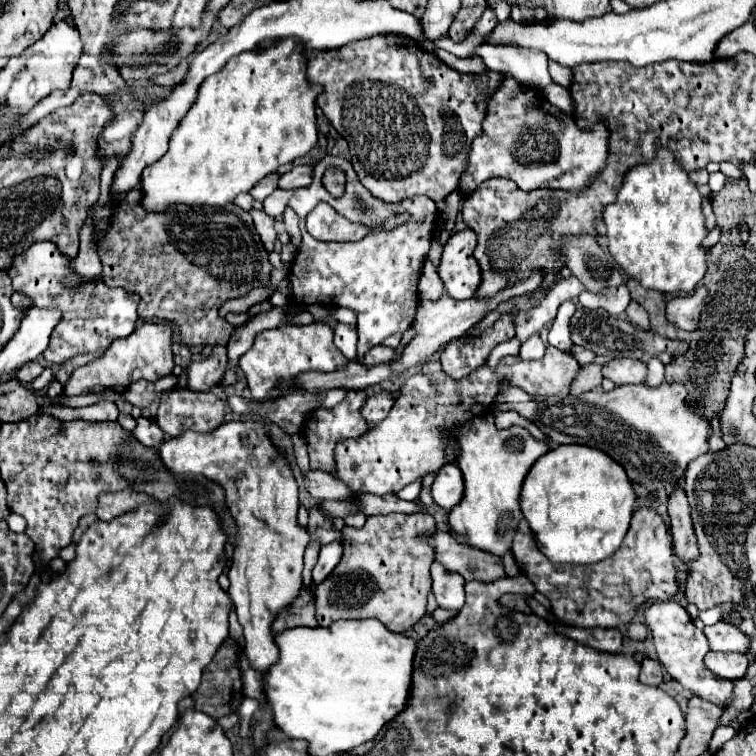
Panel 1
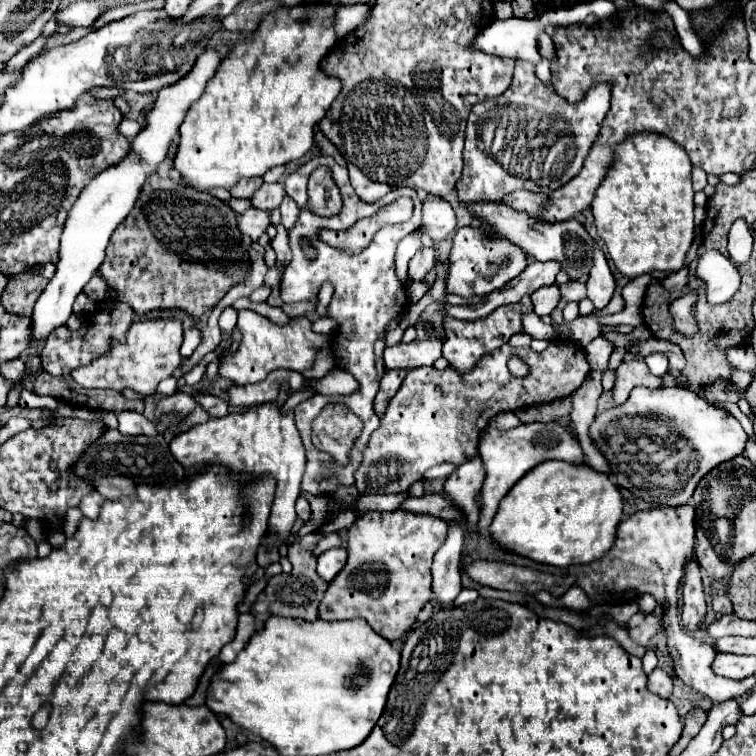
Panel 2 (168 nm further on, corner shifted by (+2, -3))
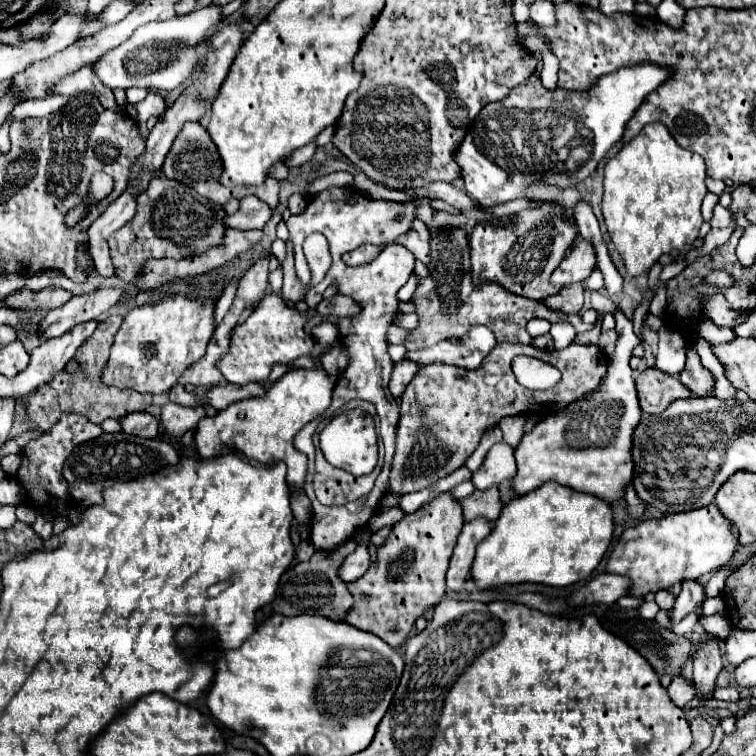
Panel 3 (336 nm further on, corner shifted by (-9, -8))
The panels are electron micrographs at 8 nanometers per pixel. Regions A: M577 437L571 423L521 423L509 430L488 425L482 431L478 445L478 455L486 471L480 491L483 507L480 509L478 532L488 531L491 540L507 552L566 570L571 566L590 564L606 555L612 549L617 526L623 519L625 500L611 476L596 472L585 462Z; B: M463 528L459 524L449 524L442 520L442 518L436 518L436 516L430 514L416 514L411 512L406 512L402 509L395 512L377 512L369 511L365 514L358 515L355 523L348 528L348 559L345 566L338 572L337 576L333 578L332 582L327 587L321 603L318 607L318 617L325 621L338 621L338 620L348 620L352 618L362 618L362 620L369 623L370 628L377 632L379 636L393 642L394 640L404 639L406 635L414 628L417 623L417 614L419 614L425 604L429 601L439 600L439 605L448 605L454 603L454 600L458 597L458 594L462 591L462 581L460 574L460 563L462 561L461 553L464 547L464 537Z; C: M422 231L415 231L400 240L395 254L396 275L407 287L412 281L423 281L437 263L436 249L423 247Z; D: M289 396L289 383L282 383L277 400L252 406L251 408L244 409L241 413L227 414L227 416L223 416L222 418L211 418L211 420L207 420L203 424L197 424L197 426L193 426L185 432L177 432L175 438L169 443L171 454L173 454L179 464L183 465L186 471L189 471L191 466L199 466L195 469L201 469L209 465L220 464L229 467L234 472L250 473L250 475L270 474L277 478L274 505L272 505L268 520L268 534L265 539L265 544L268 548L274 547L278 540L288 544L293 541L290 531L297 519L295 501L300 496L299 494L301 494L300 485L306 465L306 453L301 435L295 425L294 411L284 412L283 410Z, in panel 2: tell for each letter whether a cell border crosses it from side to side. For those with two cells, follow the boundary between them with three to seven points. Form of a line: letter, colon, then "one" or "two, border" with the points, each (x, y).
A: two, border (585, 463), (574, 464), (560, 459), (549, 459), (529, 469), (500, 499), (488, 530)
B: two, border (450, 525), (447, 528), (444, 541), (436, 550), (431, 562), (431, 594), (433, 599)
C: two, border (422, 247), (410, 258), (407, 265), (407, 273), (412, 280)
D: one

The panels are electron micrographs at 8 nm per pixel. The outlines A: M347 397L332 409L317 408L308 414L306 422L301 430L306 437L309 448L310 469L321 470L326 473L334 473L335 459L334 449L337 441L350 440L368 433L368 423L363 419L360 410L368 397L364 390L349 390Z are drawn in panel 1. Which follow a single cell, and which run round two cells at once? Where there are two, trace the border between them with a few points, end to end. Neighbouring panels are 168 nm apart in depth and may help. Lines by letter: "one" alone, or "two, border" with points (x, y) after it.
A: one

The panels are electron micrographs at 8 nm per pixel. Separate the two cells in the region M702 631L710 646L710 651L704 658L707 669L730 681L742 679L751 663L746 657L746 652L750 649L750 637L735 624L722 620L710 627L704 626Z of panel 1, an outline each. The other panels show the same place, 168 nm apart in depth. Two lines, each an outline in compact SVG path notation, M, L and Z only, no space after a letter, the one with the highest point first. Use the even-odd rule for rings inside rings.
M721 620L710 627L704 626L702 631L705 632L705 637L708 639L710 650L746 654L750 649L750 637L742 633L735 624Z
M713 650L708 651L704 662L707 669L718 677L724 677L734 682L746 675L751 663L746 654L741 652L716 652Z

